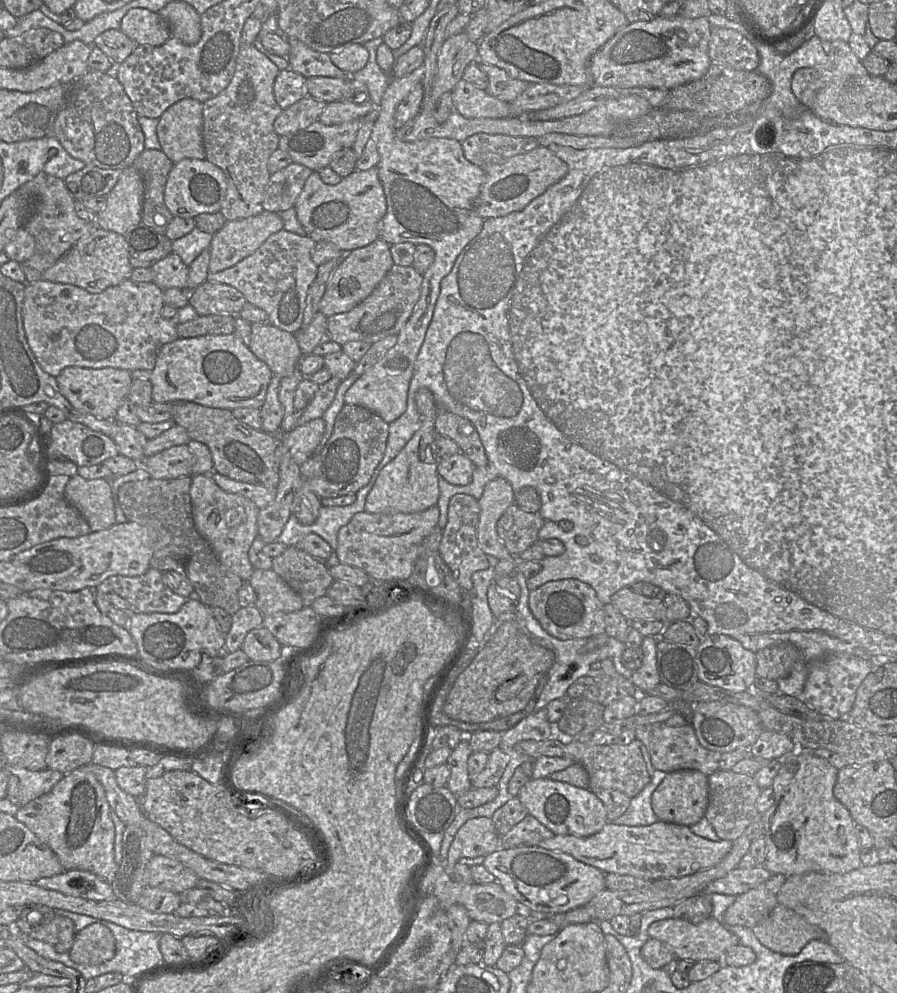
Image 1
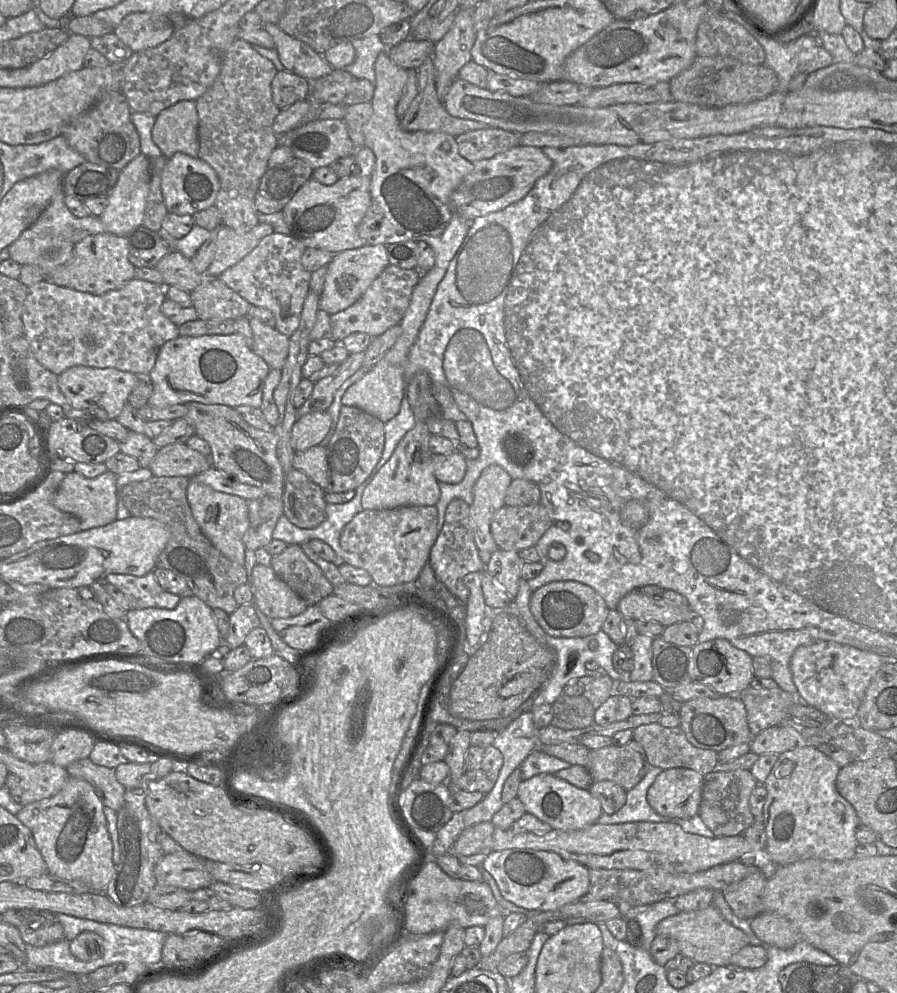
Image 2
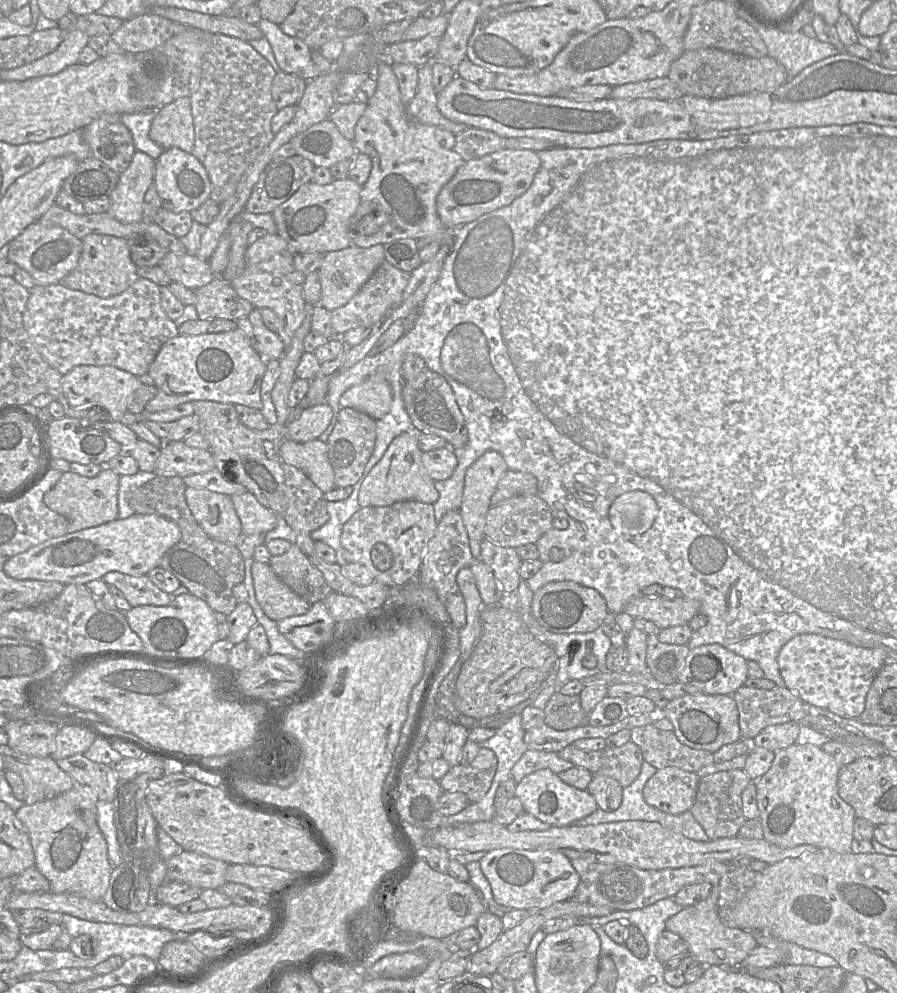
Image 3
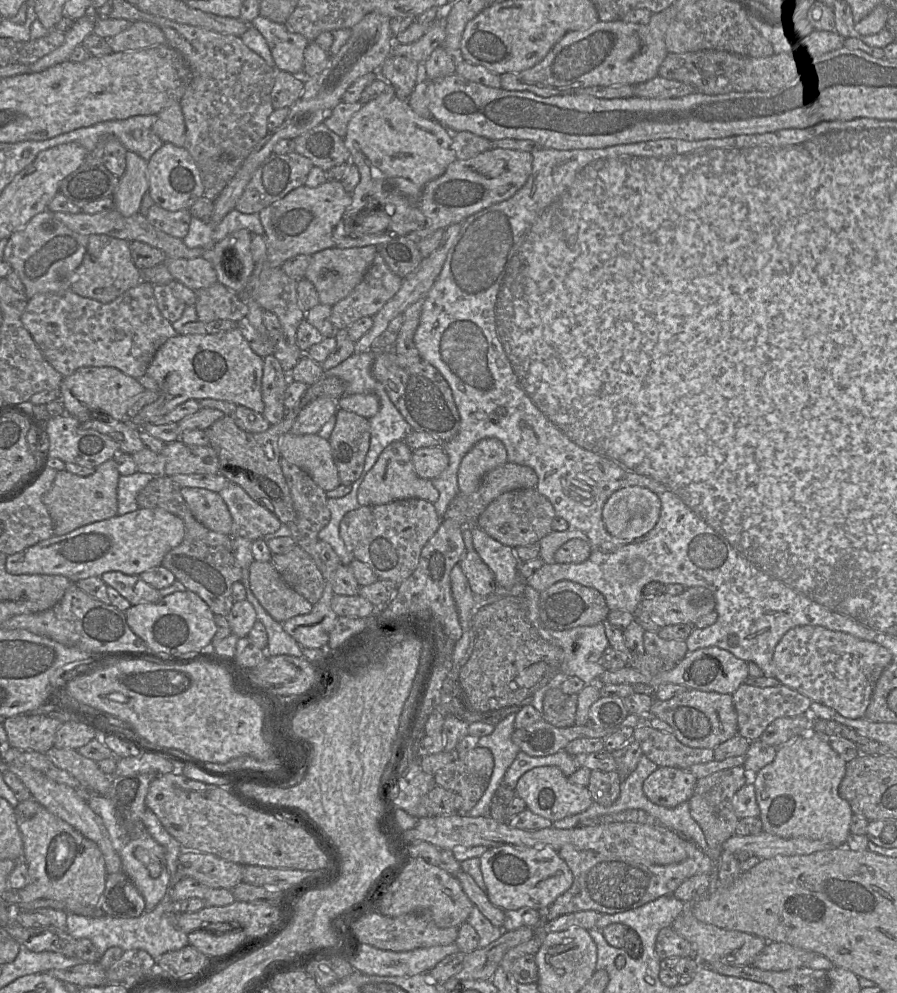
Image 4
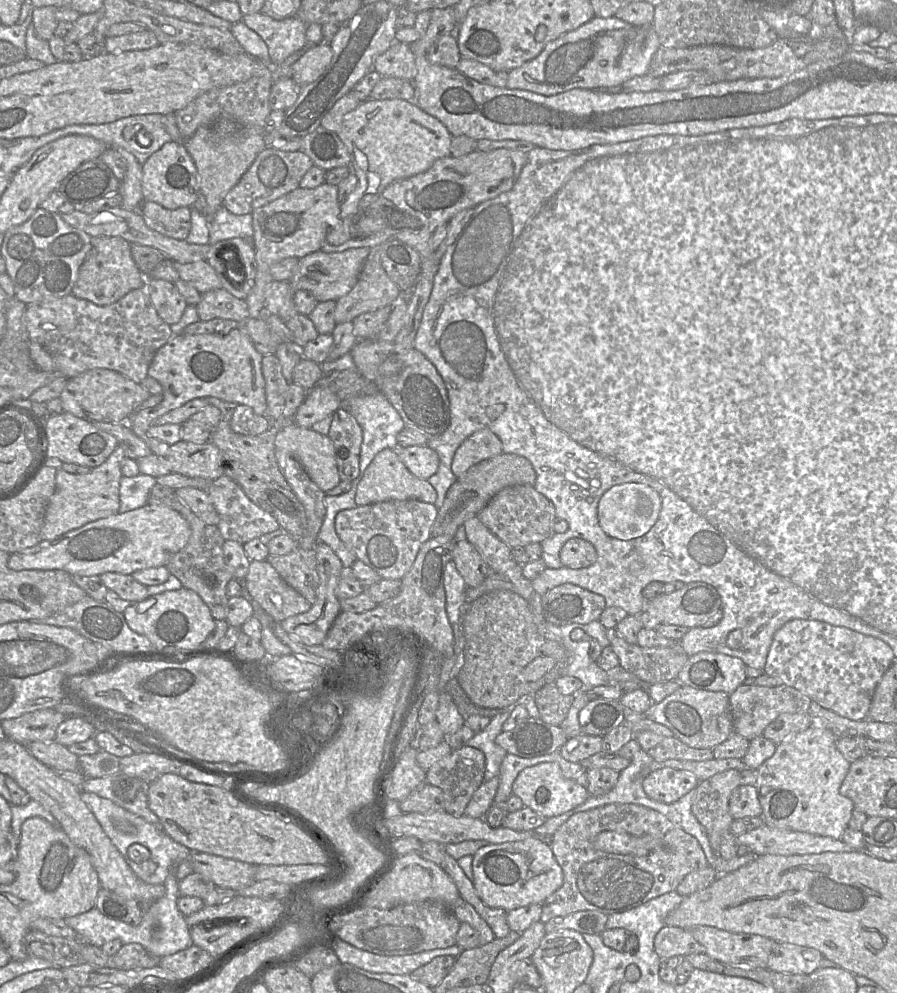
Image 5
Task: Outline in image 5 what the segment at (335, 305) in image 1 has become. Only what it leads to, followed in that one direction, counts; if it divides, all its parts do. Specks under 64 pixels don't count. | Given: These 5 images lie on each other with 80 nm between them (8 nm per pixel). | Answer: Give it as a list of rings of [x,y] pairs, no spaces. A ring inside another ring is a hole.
[[[363,247],[351,248],[343,252],[325,253],[318,251],[310,253],[299,259],[298,269],[289,283],[294,291],[310,291],[318,302],[337,301],[350,292],[357,283],[370,249]]]

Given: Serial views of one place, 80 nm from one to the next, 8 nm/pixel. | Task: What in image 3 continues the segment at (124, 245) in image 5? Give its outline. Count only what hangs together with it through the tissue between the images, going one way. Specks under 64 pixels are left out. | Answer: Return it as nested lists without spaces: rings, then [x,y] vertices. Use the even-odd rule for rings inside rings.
[[[89,234],[81,242],[78,265],[62,279],[60,283],[64,286],[101,298],[109,298],[126,290],[139,278],[138,267],[131,260],[125,238]]]

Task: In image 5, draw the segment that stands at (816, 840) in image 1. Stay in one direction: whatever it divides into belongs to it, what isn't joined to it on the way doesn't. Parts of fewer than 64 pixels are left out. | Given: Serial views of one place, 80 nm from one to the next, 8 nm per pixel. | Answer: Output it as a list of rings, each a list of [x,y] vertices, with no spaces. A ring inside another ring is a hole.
[[[816,721],[778,744],[774,754],[759,766],[755,788],[764,824],[842,840],[854,804],[839,792],[850,762],[837,749],[836,739],[834,732]]]

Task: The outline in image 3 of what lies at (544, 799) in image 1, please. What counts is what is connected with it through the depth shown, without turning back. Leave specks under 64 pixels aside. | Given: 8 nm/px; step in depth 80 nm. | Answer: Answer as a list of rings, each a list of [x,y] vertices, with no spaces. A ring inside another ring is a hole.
[[[541,769],[525,776],[517,784],[515,796],[521,800],[525,812],[551,826],[572,825],[599,808],[588,790],[570,786],[550,769]]]

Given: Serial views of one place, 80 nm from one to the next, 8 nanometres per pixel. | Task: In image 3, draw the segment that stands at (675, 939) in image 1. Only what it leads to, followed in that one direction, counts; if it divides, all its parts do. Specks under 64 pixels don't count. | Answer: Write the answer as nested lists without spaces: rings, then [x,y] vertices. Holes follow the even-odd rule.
[[[713,885],[709,897],[670,917],[665,930],[678,934],[688,946],[688,954],[704,966],[739,967],[758,946],[754,932],[725,925],[718,915],[719,885]]]

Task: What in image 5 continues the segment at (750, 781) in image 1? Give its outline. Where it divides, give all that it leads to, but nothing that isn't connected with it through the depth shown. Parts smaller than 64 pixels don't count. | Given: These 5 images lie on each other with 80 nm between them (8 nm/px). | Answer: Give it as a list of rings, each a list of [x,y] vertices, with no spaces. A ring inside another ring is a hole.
[[[728,769],[699,781],[695,787],[696,796],[693,799],[691,810],[698,822],[704,827],[710,845],[718,856],[721,838],[724,833],[730,830],[734,820],[729,812],[729,800],[733,790],[741,785],[741,777],[740,769]]]

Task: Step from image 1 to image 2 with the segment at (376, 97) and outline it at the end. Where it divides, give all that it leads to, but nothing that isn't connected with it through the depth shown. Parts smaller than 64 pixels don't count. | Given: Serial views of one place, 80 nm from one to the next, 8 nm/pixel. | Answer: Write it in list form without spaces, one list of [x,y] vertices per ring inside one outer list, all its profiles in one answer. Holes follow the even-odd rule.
[[[378,35],[356,39],[351,44],[355,49],[355,60],[343,70],[356,79],[367,79],[375,86],[374,63],[379,54],[386,52],[387,47],[381,42]]]

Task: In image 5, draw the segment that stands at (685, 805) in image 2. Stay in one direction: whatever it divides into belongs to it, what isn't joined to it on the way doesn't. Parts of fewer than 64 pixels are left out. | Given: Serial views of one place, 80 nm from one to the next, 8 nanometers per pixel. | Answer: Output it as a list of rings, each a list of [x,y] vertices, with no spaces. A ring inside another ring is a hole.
[[[663,767],[652,771],[642,783],[645,794],[658,802],[670,804],[695,788],[699,780],[683,769]]]

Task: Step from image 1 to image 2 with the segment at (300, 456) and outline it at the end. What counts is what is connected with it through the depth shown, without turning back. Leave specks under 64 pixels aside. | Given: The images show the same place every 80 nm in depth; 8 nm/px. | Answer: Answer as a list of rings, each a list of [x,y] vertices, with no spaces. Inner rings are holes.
[[[314,411],[297,418],[292,427],[291,446],[295,452],[303,452],[320,445],[331,426],[327,411]]]

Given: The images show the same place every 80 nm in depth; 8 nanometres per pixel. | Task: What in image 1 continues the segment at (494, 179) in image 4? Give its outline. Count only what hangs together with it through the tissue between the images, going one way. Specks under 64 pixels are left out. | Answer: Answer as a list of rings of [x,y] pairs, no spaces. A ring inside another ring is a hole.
[[[537,146],[503,163],[488,165],[483,169],[485,179],[474,202],[474,209],[484,220],[522,210],[547,188],[561,180],[568,171],[567,164],[544,146]]]

